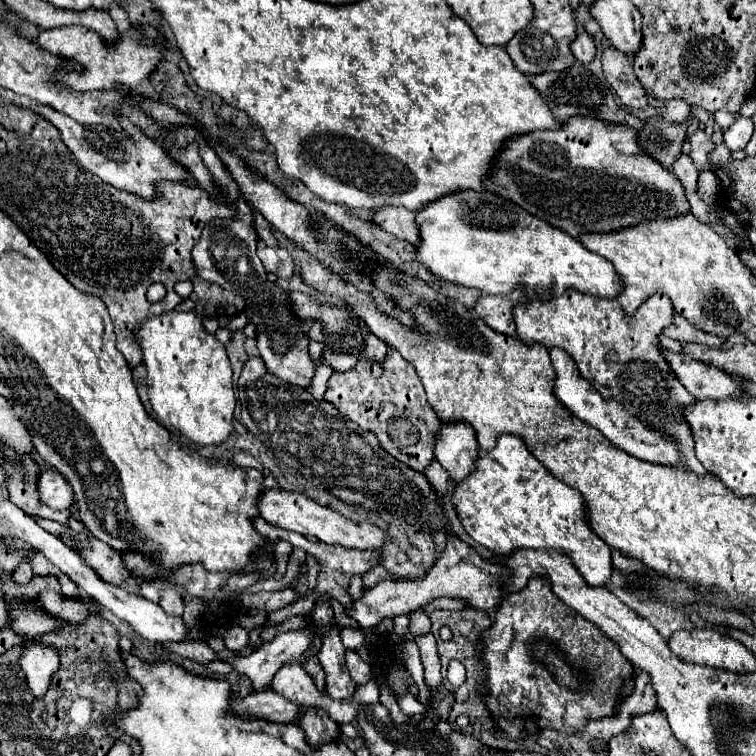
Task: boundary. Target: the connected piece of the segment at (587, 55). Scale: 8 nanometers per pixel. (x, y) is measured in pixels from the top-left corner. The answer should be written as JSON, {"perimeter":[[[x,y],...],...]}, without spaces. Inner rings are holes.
{"perimeter":[[[587,32],[577,34],[577,38],[569,44],[569,48],[571,48],[571,54],[573,54],[575,62],[581,62],[581,64],[591,62],[593,56],[595,56],[595,44],[593,44],[593,38],[591,38]]]}

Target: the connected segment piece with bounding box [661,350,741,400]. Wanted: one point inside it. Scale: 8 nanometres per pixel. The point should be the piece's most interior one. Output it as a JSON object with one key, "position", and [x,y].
{"position":[703,381]}

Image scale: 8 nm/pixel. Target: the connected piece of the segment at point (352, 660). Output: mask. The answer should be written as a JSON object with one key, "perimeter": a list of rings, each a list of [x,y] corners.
{"perimeter":[[[347,650],[345,660],[347,660],[347,670],[355,680],[355,684],[365,684],[371,678],[371,666],[363,662],[355,650]]]}

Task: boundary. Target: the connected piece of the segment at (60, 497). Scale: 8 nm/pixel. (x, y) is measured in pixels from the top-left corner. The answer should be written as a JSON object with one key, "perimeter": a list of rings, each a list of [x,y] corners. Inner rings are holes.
{"perimeter":[[[41,472],[37,478],[39,500],[55,510],[65,510],[73,504],[73,490],[59,472]]]}

